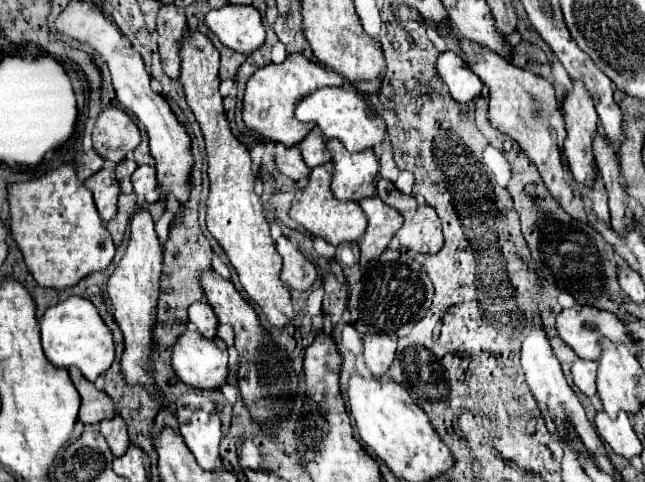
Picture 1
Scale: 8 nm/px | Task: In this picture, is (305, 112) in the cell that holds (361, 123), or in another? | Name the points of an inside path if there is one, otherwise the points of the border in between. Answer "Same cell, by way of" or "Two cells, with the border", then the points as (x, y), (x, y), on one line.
Same cell, by way of (347, 116)

